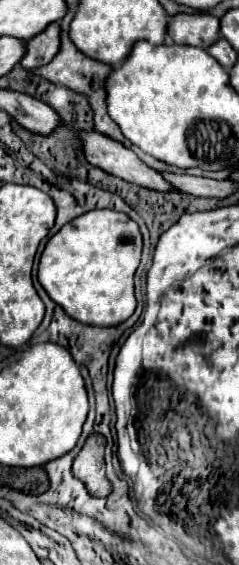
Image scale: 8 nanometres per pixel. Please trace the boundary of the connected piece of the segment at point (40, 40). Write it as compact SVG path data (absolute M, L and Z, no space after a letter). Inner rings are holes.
M50 23L42 33L38 33L36 37L32 37L28 41L20 67L26 71L44 67L46 63L52 61L52 57L58 53L58 49L60 49L60 25Z

